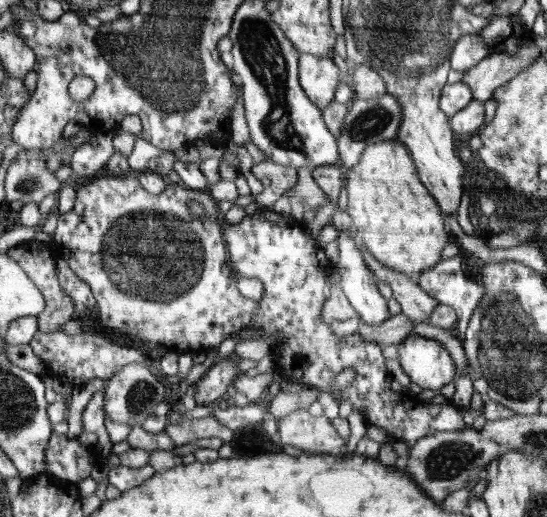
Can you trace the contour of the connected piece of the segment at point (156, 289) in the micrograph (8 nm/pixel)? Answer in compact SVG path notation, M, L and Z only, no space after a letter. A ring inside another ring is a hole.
M127 174L122 176L110 176L96 179L84 186L76 187L76 199L74 207L58 216L57 227L52 239L60 251L60 256L67 261L71 270L90 287L97 305L100 310L100 319L109 328L116 327L126 329L134 335L156 343L160 347L166 348L168 351L181 354L200 354L204 351L210 351L212 348L221 344L227 337L247 327L252 321L252 316L259 310L259 302L244 297L238 289L236 289L236 281L232 277L232 271L228 267L228 257L226 257L226 248L222 243L222 235L220 235L220 227L216 223L218 217L218 209L216 203L210 195L206 195L206 191L193 190L184 187L181 183L170 183L159 193L153 194L145 190L141 181L135 174ZM191 201L198 202L201 206L201 215L196 216L191 213Z

